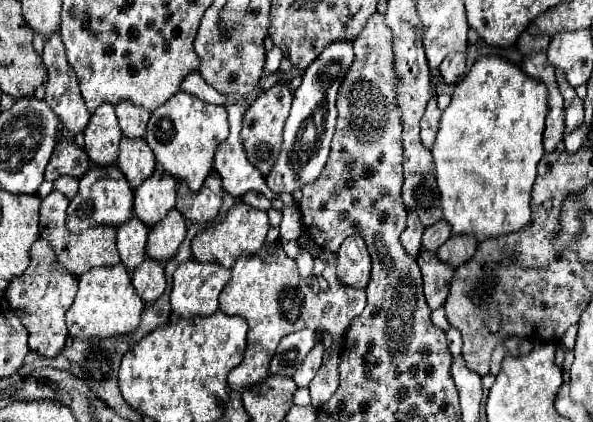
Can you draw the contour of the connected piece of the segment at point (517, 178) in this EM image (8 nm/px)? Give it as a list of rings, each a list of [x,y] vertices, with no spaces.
[[[496,55],[480,57],[472,65],[472,69],[454,85],[452,101],[442,113],[438,135],[436,135],[436,141],[432,147],[432,157],[436,163],[436,181],[438,181],[438,191],[440,191],[440,207],[444,211],[444,219],[452,225],[452,233],[474,233],[478,237],[478,241],[484,241],[488,237],[498,237],[498,235],[504,235],[510,231],[518,231],[530,221],[530,191],[532,191],[532,183],[536,179],[536,165],[544,155],[542,133],[544,133],[546,113],[548,113],[548,87],[544,87],[544,83],[540,83],[536,79],[530,79],[528,75],[524,75],[524,71],[520,67],[516,67],[514,63],[510,63],[506,59],[500,59]]]

